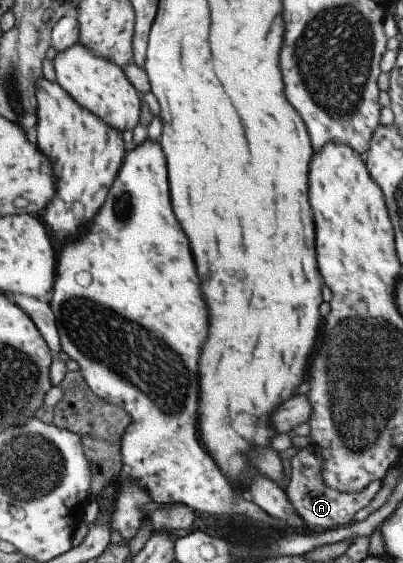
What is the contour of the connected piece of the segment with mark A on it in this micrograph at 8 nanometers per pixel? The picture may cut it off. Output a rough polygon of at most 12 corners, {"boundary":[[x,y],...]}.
{"boundary":[[316,447],[290,459],[286,499],[309,531],[353,522],[382,481],[354,492],[321,481]]}

